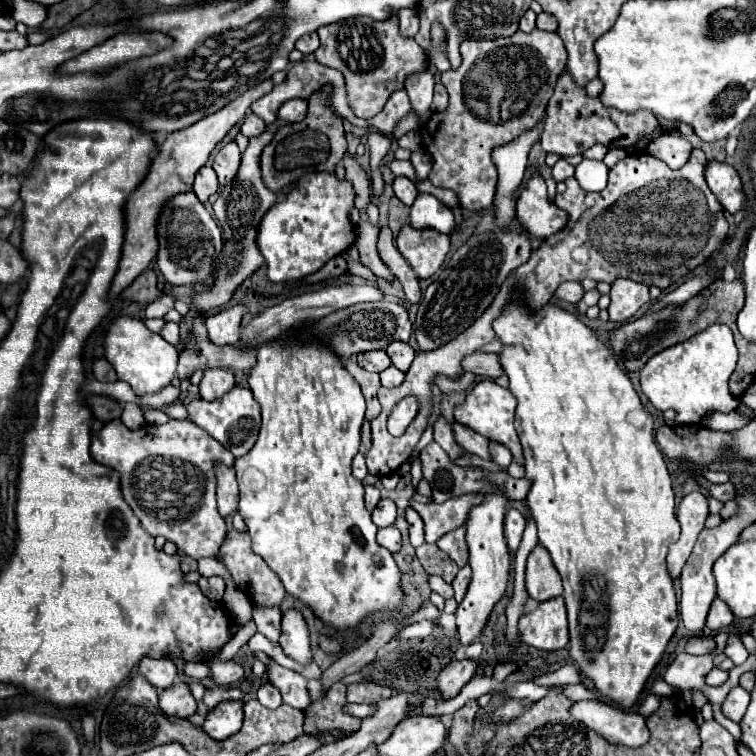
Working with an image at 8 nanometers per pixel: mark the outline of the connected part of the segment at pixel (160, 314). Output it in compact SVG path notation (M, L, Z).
M164 294L162 298L158 298L146 306L146 318L164 318L166 312L170 312L172 308L174 308L174 298Z

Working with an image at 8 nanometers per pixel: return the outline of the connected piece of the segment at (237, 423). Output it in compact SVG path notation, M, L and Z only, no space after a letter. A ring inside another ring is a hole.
M234 386L228 394L222 398L216 398L212 402L206 402L202 398L194 398L188 406L190 422L206 430L212 438L216 438L222 446L226 446L234 456L244 456L256 442L258 430L260 430L260 406L256 404L250 388Z

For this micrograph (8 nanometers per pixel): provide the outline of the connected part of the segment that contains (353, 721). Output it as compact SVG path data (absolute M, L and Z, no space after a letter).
M334 684L324 700L314 702L306 710L304 732L308 734L318 734L326 730L344 730L348 734L356 732L360 728L360 718L344 714L342 712L344 704L346 704L346 686Z

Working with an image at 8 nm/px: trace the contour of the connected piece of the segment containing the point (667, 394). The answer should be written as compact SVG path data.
M724 324L708 326L702 334L658 352L640 370L640 386L658 410L676 410L676 422L696 424L706 412L732 412L740 400L728 390L728 378L734 372L738 350L732 330Z

